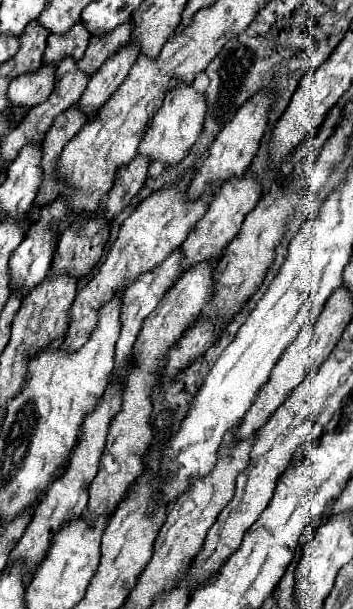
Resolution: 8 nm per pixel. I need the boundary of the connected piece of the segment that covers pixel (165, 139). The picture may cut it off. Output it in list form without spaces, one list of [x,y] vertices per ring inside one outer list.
[[[179,84],[165,96],[163,106],[157,110],[157,114],[151,120],[151,126],[145,130],[137,154],[149,158],[149,162],[161,162],[163,166],[173,166],[181,162],[195,144],[195,136],[199,136],[199,132],[203,130],[203,118],[205,118],[203,94],[195,92],[195,88],[189,84]]]

